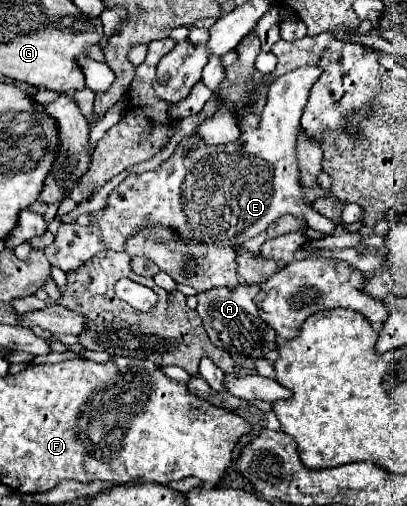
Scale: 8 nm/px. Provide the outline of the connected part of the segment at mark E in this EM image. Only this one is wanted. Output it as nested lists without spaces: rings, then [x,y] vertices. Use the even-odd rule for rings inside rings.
[[[307,66],[275,78],[267,92],[259,128],[243,132],[239,140],[221,146],[199,144],[187,156],[183,148],[177,146],[175,154],[159,168],[143,174],[129,174],[107,196],[107,204],[99,212],[93,212],[91,224],[59,226],[53,244],[45,248],[47,260],[63,272],[75,270],[99,250],[121,250],[127,236],[151,228],[153,224],[173,226],[185,240],[241,246],[283,214],[293,214],[305,218],[313,230],[331,236],[335,224],[303,200],[295,160],[299,120],[321,72],[321,68]]]

